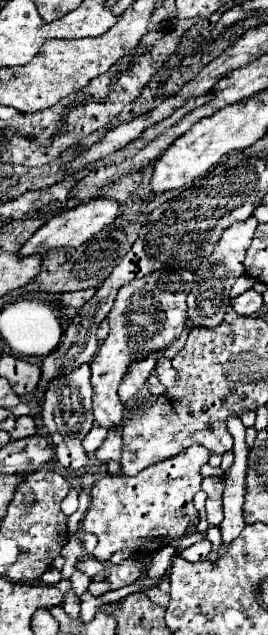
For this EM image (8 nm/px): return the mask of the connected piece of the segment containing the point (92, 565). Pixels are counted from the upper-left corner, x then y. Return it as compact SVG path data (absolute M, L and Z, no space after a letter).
M86 558L86 560L78 560L76 562L76 570L80 570L80 572L88 574L90 578L94 578L96 574L100 574L104 570L104 564L98 562L96 558Z

